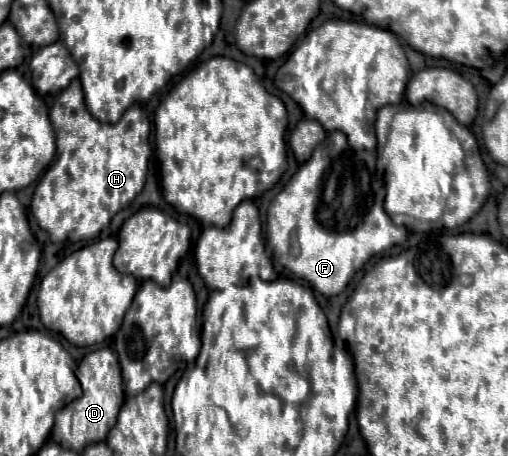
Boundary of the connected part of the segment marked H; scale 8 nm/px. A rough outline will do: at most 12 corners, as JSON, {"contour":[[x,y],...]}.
{"contour":[[85,107],[49,119],[57,159],[31,211],[53,243],[95,239],[145,185],[149,119]]}

